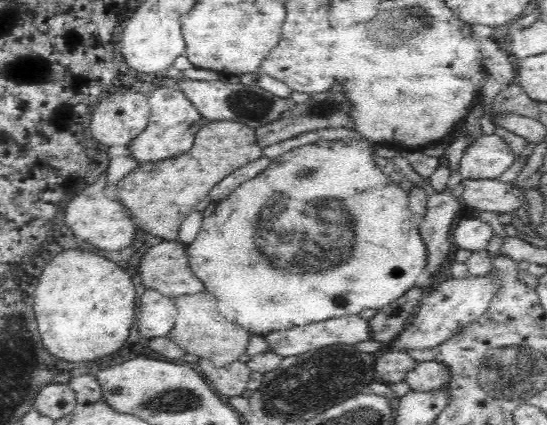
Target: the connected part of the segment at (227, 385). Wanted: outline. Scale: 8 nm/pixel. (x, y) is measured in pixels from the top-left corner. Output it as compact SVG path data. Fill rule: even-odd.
M198 358L195 361L197 361L199 371L211 381L217 393L231 398L241 396L247 389L252 371L246 363L236 360L225 367L217 368L206 358Z

